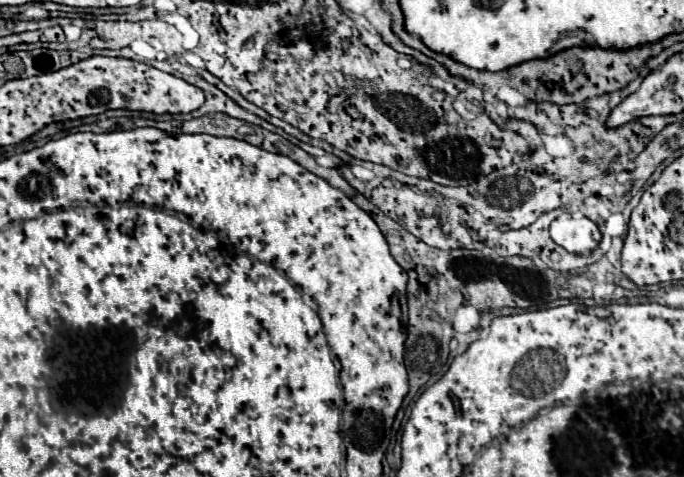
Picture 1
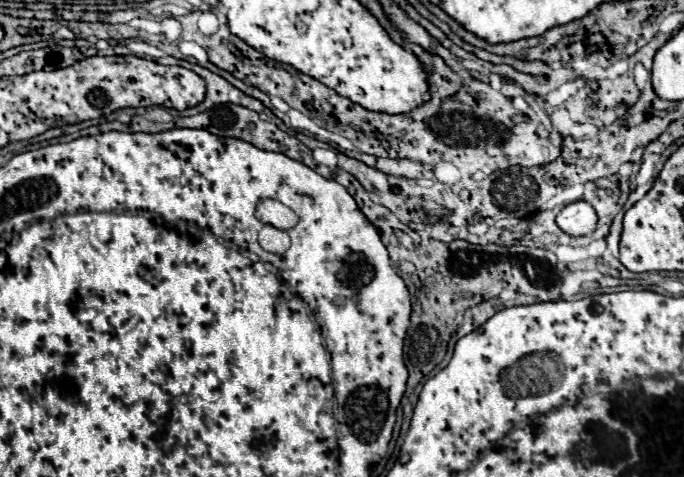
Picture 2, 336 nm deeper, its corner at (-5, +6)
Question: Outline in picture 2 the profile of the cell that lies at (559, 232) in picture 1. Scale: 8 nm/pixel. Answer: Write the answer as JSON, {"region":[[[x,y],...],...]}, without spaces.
{"region":[[[574,201],[568,203],[556,217],[556,223],[562,231],[570,233],[570,235],[590,235],[596,229],[598,217],[596,211],[590,203],[586,201]]]}

